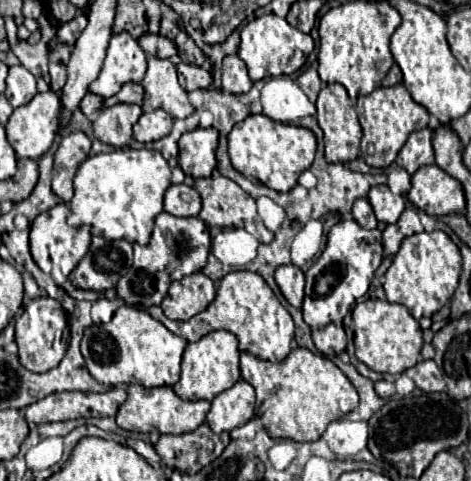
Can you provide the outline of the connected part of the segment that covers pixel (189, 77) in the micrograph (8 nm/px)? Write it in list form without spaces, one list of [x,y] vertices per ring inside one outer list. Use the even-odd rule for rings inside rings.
[[[179,62],[177,64],[177,74],[179,74],[179,84],[187,92],[199,90],[199,88],[209,88],[211,82],[213,82],[211,72],[207,68],[203,68],[203,66],[191,66],[191,64]]]

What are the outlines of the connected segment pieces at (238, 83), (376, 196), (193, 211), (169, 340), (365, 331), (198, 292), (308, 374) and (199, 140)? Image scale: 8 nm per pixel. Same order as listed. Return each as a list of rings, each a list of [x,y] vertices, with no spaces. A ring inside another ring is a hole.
[[[237,54],[223,58],[221,74],[223,74],[223,92],[245,94],[253,86],[253,80],[247,74],[247,66]]]
[[[371,186],[369,194],[367,194],[367,200],[377,216],[379,222],[385,222],[385,224],[393,224],[401,212],[405,210],[405,198],[399,196],[399,194],[393,194],[389,190],[389,186]]]
[[[171,184],[165,192],[165,212],[173,216],[197,216],[201,210],[199,192],[187,184]]]
[[[119,306],[107,324],[91,326],[83,332],[81,354],[89,374],[107,386],[115,384],[141,384],[145,388],[173,386],[179,380],[181,356],[187,340],[169,332],[159,320],[143,310]]]
[[[369,298],[357,302],[353,308],[353,342],[355,356],[375,372],[399,374],[415,366],[421,360],[423,336],[417,320],[401,304],[391,304],[387,300]]]
[[[203,272],[183,276],[169,286],[167,296],[161,302],[161,310],[171,320],[189,320],[205,310],[215,298],[215,284]]]
[[[295,348],[283,362],[267,362],[259,360],[247,352],[241,352],[241,378],[247,380],[257,392],[255,414],[261,418],[267,434],[271,438],[291,438],[295,442],[313,442],[319,440],[329,422],[343,418],[359,404],[357,390],[351,386],[347,376],[325,356],[313,354],[307,348]]]
[[[195,128],[179,138],[179,166],[193,178],[211,176],[217,166],[215,150],[219,132],[215,128]],[[183,156],[183,160],[181,160]]]

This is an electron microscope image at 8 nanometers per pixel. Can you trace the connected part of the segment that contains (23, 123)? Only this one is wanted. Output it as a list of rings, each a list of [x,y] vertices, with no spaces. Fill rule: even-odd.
[[[45,92],[45,94],[35,94],[35,98],[25,104],[25,106],[19,106],[13,110],[13,114],[9,116],[7,124],[5,124],[5,132],[7,132],[7,140],[9,144],[13,146],[15,154],[19,158],[33,158],[37,160],[39,154],[45,154],[55,136],[57,136],[57,116],[59,116],[59,106],[61,106],[61,100],[55,92]]]

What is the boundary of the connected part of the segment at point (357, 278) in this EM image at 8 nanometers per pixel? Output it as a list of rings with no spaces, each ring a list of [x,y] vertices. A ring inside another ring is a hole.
[[[343,220],[329,230],[327,248],[317,258],[317,262],[305,272],[305,298],[303,298],[303,320],[311,330],[323,328],[331,322],[343,322],[349,306],[361,298],[375,278],[375,270],[383,260],[381,232],[363,230],[355,220]]]

